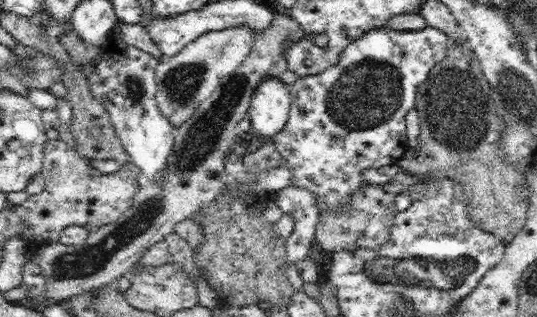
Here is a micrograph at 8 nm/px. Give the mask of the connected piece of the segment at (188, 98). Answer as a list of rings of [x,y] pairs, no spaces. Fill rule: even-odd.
[[[246,24],[226,30],[211,30],[186,44],[176,56],[159,61],[155,70],[156,103],[176,131],[188,118],[192,118],[196,108],[214,92],[220,81],[244,62],[255,36]]]

